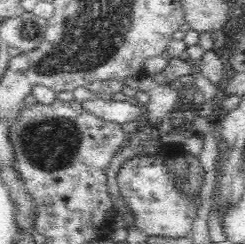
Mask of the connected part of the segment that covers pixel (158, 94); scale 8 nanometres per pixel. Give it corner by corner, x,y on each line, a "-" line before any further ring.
131,75
122,80
125,86
143,90
150,97
144,125
161,128
178,110
179,92
176,85
159,85
149,75

